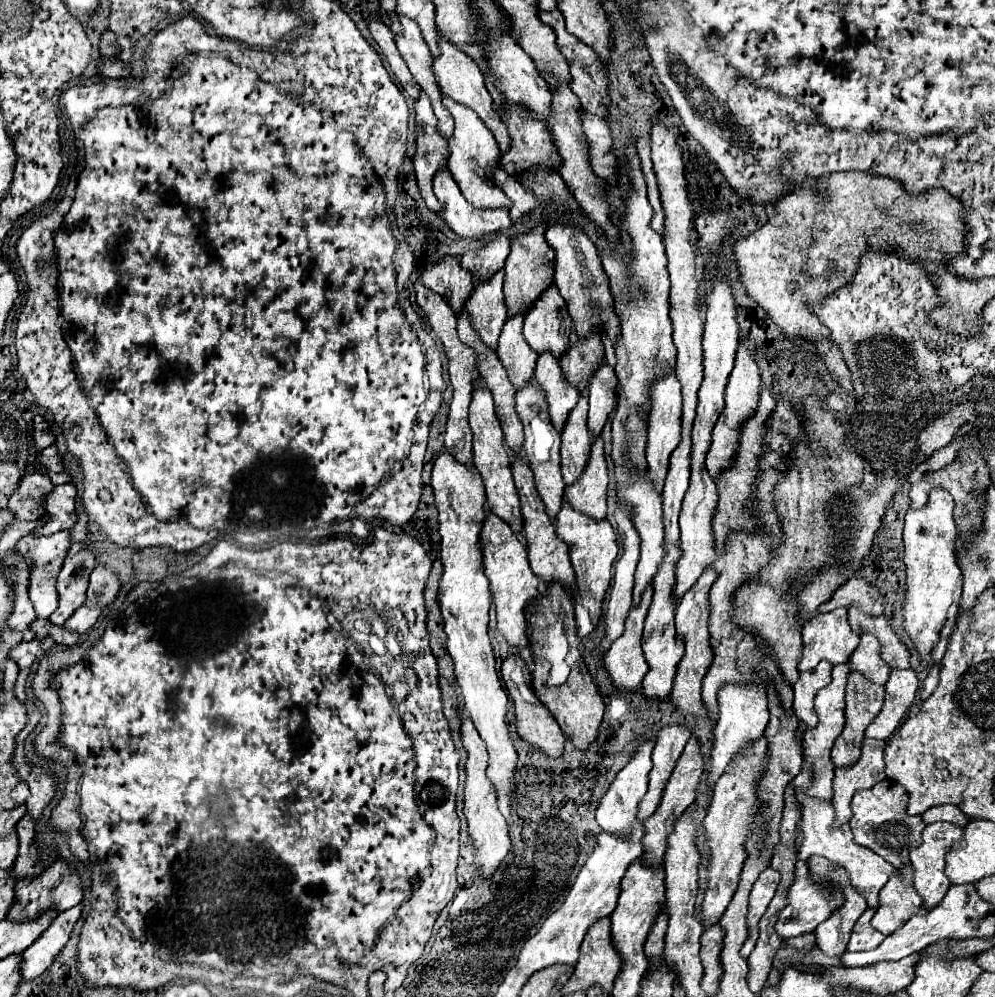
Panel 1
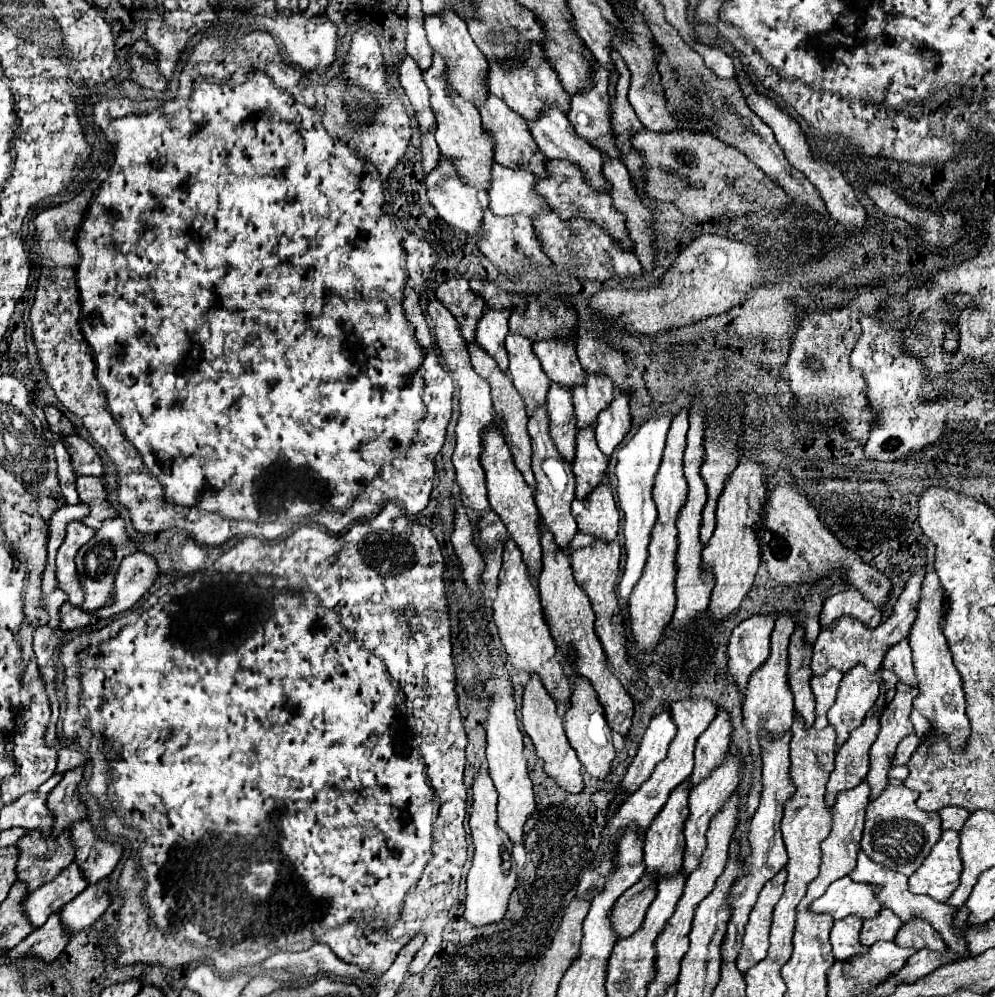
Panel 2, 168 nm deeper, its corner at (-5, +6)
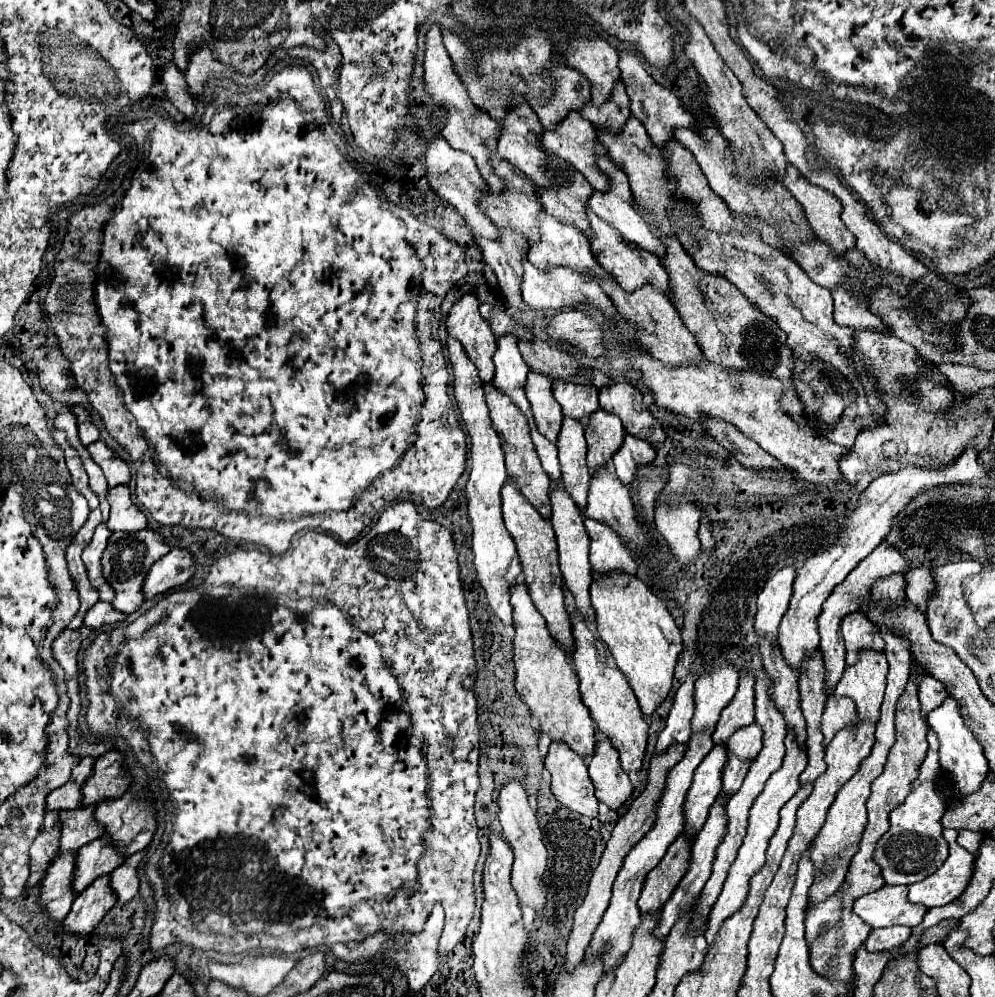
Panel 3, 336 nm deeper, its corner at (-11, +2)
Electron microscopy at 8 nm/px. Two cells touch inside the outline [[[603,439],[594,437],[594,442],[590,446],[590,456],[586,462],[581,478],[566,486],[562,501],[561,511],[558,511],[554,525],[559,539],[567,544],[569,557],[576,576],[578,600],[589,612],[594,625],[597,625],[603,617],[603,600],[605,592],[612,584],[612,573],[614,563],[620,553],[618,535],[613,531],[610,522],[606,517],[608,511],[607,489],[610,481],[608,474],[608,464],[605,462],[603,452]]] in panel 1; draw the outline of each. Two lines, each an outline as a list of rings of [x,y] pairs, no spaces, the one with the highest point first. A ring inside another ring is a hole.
[[[600,436],[594,437],[594,442],[590,446],[590,456],[581,478],[578,478],[572,486],[566,486],[563,496],[563,501],[569,506],[597,521],[606,520],[605,514],[608,511],[607,485],[610,478],[603,443]]]
[[[562,501],[561,511],[558,511],[554,525],[559,539],[567,544],[569,557],[576,576],[578,600],[589,612],[594,625],[603,617],[603,600],[605,592],[612,584],[614,563],[620,553],[618,535],[613,531],[608,520],[593,520],[586,514],[575,510],[568,503]]]

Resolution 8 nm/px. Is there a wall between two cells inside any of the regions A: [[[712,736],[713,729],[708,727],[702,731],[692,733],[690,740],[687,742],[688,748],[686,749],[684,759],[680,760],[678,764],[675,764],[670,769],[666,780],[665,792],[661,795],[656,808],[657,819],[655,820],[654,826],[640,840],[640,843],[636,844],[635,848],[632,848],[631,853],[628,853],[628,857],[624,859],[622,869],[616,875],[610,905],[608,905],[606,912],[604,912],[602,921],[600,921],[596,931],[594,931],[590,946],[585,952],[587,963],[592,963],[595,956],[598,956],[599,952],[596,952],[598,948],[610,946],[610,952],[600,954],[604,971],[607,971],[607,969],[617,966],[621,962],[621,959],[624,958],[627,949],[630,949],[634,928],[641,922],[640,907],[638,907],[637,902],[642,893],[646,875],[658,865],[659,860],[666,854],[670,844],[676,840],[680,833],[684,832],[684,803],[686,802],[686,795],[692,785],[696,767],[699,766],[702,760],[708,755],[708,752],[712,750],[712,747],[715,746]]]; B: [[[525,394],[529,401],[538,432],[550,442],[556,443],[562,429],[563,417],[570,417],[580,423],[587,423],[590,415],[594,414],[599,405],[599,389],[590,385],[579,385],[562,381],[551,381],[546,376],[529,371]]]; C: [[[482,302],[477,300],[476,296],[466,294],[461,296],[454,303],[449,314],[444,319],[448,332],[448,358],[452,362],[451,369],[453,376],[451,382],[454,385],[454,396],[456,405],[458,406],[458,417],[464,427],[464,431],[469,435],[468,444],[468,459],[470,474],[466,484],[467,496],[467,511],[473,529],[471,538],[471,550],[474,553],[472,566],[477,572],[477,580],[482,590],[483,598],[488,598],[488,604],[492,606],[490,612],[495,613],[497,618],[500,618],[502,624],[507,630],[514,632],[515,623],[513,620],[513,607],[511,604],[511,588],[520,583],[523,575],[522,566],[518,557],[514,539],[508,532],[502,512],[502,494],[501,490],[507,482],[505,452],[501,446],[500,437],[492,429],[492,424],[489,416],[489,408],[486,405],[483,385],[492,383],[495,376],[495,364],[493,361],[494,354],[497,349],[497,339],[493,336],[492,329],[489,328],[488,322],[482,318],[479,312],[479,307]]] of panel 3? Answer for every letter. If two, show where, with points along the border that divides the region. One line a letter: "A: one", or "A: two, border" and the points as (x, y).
A: one
B: two, border (553, 381), (552, 395), (559, 405), (563, 416)
C: two, border (449, 336), (461, 346), (465, 355), (475, 365), (477, 375), (483, 384)

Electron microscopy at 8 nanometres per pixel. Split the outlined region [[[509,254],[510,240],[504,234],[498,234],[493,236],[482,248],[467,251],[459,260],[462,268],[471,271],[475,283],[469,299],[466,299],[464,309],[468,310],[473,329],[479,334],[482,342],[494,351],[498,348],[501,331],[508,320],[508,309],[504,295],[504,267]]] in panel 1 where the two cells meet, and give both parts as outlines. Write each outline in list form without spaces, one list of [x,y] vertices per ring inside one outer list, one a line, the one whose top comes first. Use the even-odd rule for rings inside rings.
[[[498,234],[480,249],[467,251],[460,258],[462,268],[470,270],[474,283],[490,279],[492,274],[504,271],[506,258],[510,254],[510,240],[504,234]]]
[[[498,271],[490,279],[476,283],[469,299],[466,299],[464,309],[468,310],[473,329],[482,342],[496,351],[501,331],[508,320],[504,271]]]

